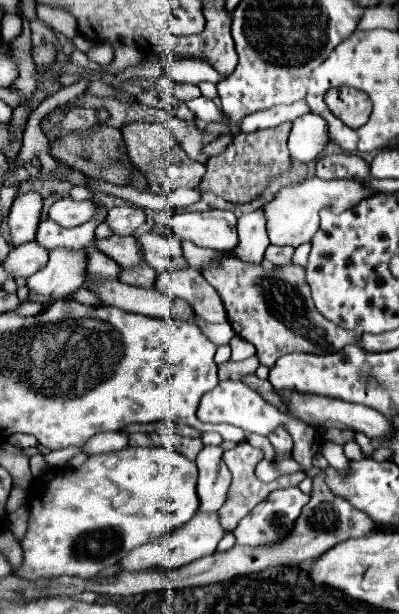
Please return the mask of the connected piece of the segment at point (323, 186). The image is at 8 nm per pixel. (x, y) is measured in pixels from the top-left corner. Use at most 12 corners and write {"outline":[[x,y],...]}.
{"outline":[[309,178],[263,208],[271,244],[299,246],[319,212],[349,210],[371,190]]}

